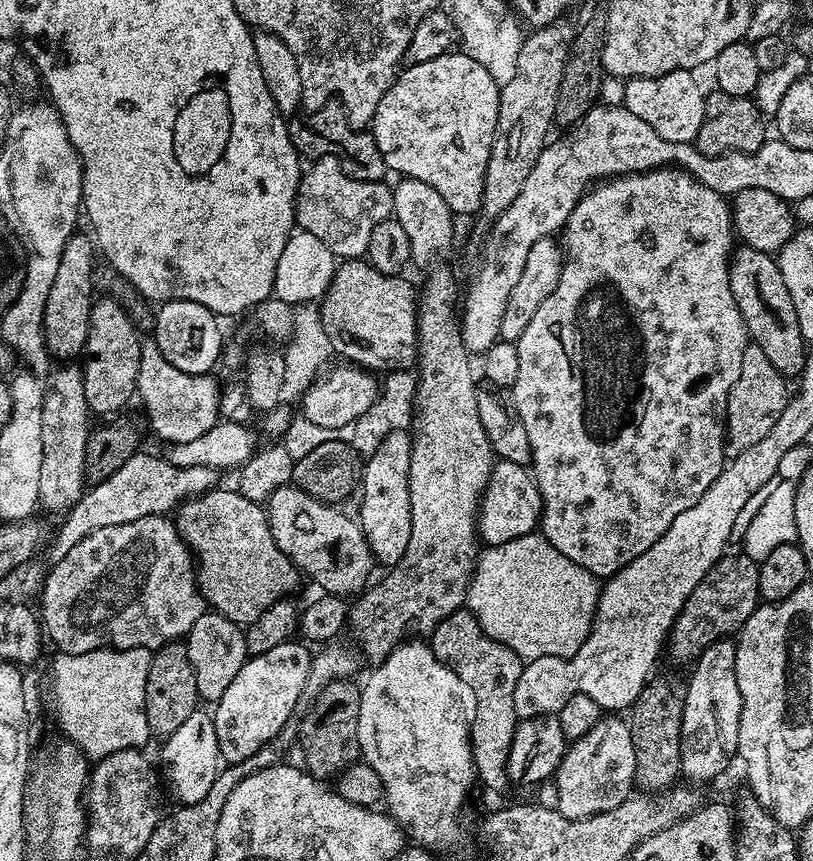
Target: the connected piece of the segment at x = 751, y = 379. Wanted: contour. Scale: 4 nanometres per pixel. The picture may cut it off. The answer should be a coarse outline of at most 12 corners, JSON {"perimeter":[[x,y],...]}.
{"perimeter":[[751,342],[726,406],[725,457],[770,434],[789,381]]}

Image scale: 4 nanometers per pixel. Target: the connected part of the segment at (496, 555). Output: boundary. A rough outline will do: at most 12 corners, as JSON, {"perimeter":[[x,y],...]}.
{"perimeter":[[542,534],[485,547],[466,608],[521,661],[567,658],[601,581]]}

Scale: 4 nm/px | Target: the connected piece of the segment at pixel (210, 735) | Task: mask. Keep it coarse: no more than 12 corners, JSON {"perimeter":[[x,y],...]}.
{"perimeter":[[198,708],[163,741],[160,772],[181,805],[204,800],[222,762]]}

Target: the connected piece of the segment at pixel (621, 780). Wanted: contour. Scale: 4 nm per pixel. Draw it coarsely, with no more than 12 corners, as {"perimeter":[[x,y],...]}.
{"perimeter":[[601,715],[567,745],[554,807],[581,820],[634,792],[627,719]]}

